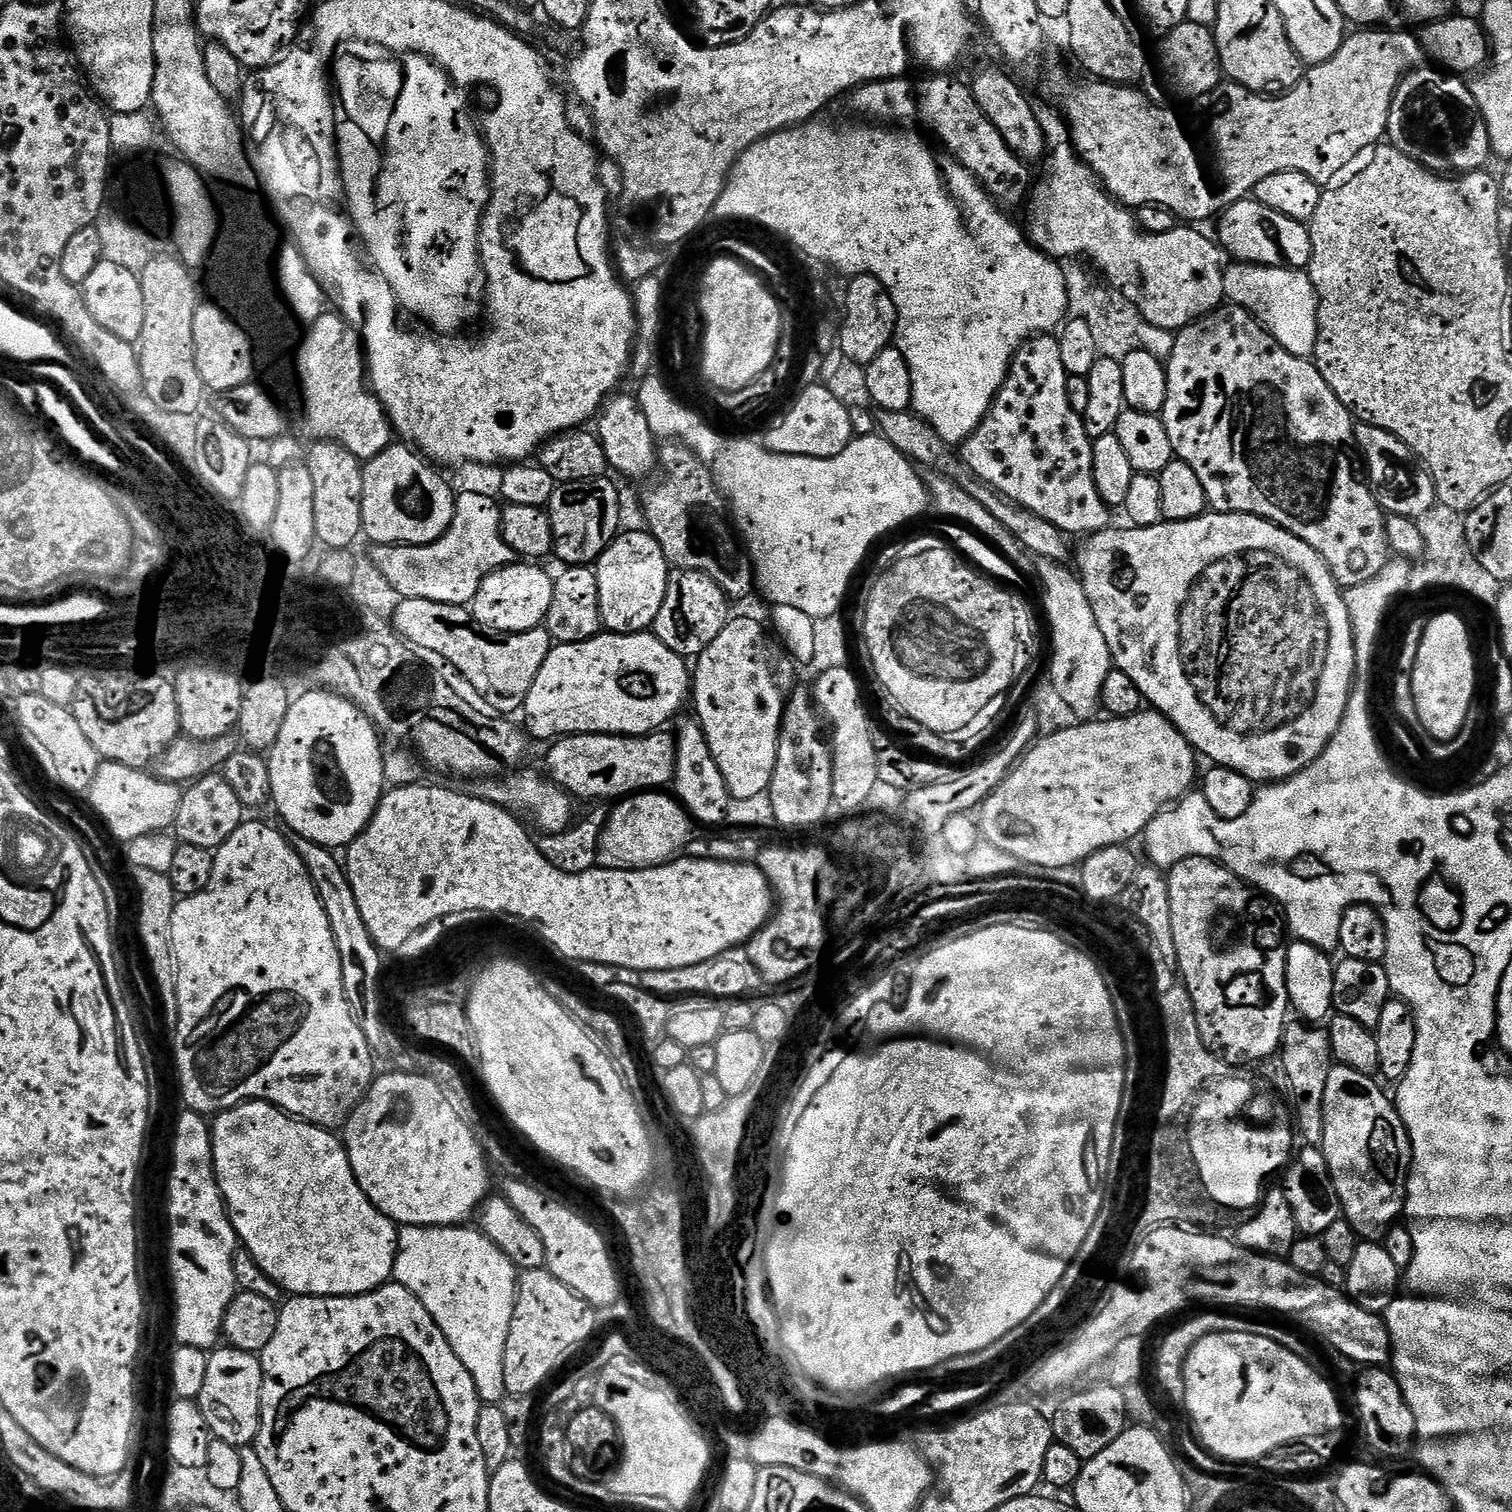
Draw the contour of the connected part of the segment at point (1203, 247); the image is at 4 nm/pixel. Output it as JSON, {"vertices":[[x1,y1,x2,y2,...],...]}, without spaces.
{"vertices":[[1064,142,1047,153,1043,161,1044,173,1038,176,1030,192,1028,224,1032,227,1030,239,1039,252,1046,253,1057,262,1073,258,1093,260,1100,272,1109,280,1110,288,1120,292,1137,307,1142,320,1156,327,1179,330,1208,316,1225,303,1224,270,1220,264,1221,249,1215,239,1207,240,1192,226,1177,226,1166,233,1145,234,1139,227,1128,228,1129,209,1113,200,1104,191,1096,175,1080,159,1071,143]]}

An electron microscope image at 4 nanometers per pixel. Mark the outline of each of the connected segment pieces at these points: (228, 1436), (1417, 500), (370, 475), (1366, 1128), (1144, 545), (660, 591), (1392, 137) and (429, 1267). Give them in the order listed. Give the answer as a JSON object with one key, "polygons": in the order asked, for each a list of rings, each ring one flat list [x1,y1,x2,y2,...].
{"polygons":[[[220,1346,209,1355,206,1383,198,1398,200,1413,215,1439,237,1446,248,1446,255,1441,260,1429,260,1399,262,1398,262,1366,259,1355,237,1348]],[[1358,422,1355,436,1357,447,1367,466,1367,473,1368,470,1370,472,1368,473,1369,484,1385,513,1419,520,1436,506,1438,502,1436,487,1431,474,1426,470,1420,470,1420,473,1415,476,1417,465,1412,461,1412,451,1396,435,1373,424]],[[392,443,382,454,367,461,363,470,363,535,369,536,373,545,429,544,452,525,457,493,452,492,451,486,435,472,437,469,407,443]],[[1336,1064,1330,1070,1330,1078,1326,1078,1322,1151,1334,1190,1338,1190,1343,1219,1350,1222,1361,1238,1379,1237,1403,1217,1404,1200,1408,1197,1408,1172,1412,1169,1412,1143,1406,1126,1396,1113,1396,1105,1389,1093,1387,1096,1376,1082,1373,1077,1358,1074,1358,1070,1350,1070,1341,1064]],[[1209,511,1207,514,1194,518,1193,520,1169,520,1167,522,1155,524,1149,528,1138,528,1135,526,1123,526,1124,528,1116,527,1117,526,1109,526,1104,528,1101,532,1093,532,1092,535,1083,537,1083,539,1079,541,1080,548,1078,544,1074,552,1075,567,1078,569,1080,581,1084,584,1086,598,1090,598,1090,606,1094,610,1094,618,1098,618,1098,626,1102,629,1102,634,1106,638,1106,646,1110,646,1113,665,1115,665,1119,671,1130,674,1130,682,1134,682,1134,686,1138,686,1141,697,1143,697,1147,703,1149,700,1149,702,1152,703,1149,705,1151,705,1155,711,1164,715,1165,718,1188,739,1188,743,1192,745,1193,749,1195,749,1201,757,1209,756,1209,758,1212,759,1211,763,1213,765,1234,770,1253,782,1275,782,1277,780,1289,780,1294,774,1298,774,1306,766,1310,766,1314,763,1314,761,1323,754,1324,748,1332,741,1334,734,1339,730,1342,718,1346,714,1348,699,1352,693,1352,682,1357,679,1352,619,1346,610,1344,593,1340,585,1337,584,1336,579,1332,576,1330,566,1326,566,1322,554,1318,554,1318,550,1314,550,1314,546,1306,546,1306,542,1302,542,1302,538,1298,538,1294,534,1282,530,1282,526,1278,526,1274,522,1263,520,1257,516,1251,516,1250,514]],[[621,531,594,567,598,578,601,625,607,631,622,634,649,631,656,623,658,610,662,610,670,571,666,554,651,532]],[[1421,66,1412,69,1403,76,1396,87,1396,93,1388,115,1387,139,1402,154,1418,161,1422,167,1441,174,1463,174,1478,172,1485,167,1488,159,1493,159,1494,153,1490,146,1490,134,1486,130,1486,122,1478,110,1478,102,1474,102,1474,94,1467,83,1463,84,1456,74,1445,74,1435,67]],[[410,1224,401,1227,399,1234,395,1283,406,1286,430,1310,430,1318,446,1334,450,1350,470,1370,481,1401,499,1404,508,1395,504,1355,516,1305,516,1265,472,1226,419,1228]]]}

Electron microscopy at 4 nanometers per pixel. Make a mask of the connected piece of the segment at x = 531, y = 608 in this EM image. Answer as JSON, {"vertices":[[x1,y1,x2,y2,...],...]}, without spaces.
{"vertices":[[517,562,498,568,478,586,470,611,475,620,492,632,525,632,547,621,550,598,554,598,553,577,547,576,536,562]]}

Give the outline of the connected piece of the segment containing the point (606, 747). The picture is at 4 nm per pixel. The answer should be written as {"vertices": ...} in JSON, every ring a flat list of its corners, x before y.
{"vertices":[[657,730,651,736,578,734,561,736,548,752,546,776,577,801,604,802,607,796,623,798,671,785,676,775,676,741]]}

